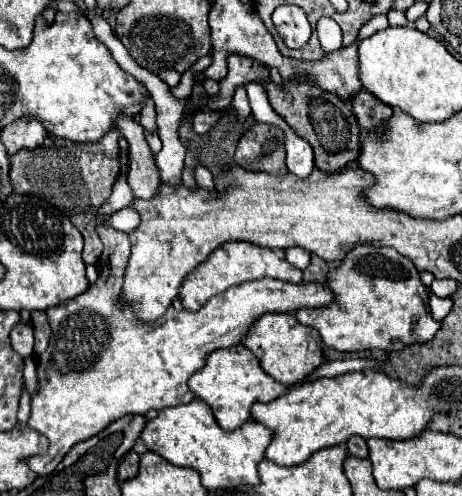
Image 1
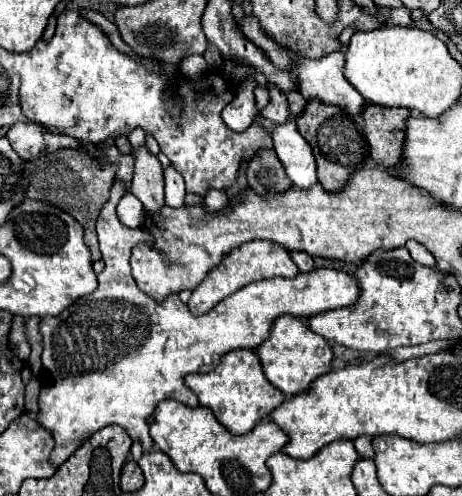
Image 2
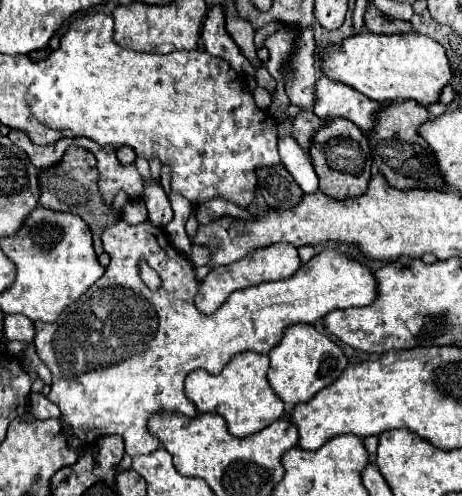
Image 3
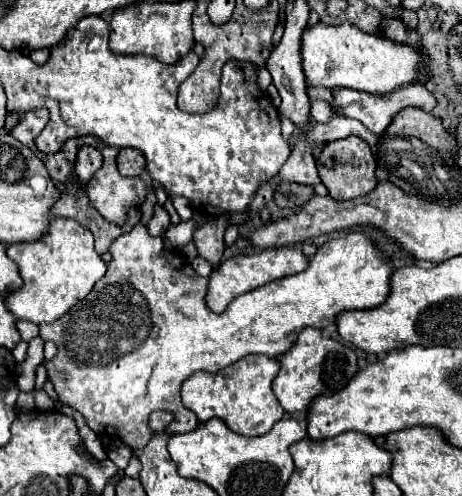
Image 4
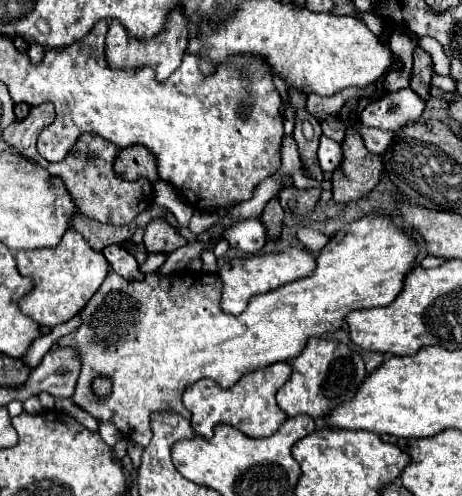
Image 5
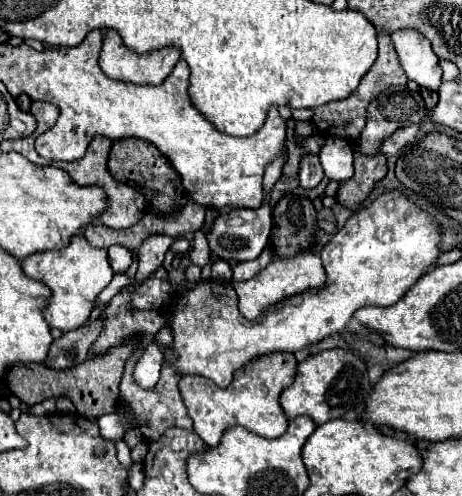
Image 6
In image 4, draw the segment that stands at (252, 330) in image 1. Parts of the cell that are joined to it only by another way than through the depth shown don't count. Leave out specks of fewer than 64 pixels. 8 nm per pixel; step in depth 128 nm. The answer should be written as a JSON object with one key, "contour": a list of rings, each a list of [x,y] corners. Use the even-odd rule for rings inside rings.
{"contour":[[[304,328],[298,334],[294,346],[286,354],[282,354],[278,360],[280,360],[280,372],[278,372],[272,388],[274,388],[274,394],[280,402],[280,406],[288,414],[304,412],[316,396],[332,394],[332,392],[344,388],[344,384],[348,384],[348,380],[358,370],[356,354],[348,346],[344,346],[332,338],[324,338],[320,334],[320,330],[316,330],[316,328]]]}

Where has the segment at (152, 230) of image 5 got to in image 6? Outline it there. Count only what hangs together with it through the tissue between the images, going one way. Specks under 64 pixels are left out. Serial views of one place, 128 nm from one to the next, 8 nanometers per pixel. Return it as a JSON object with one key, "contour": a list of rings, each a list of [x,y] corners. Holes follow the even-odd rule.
{"contour":[[[156,234],[156,236],[148,236],[148,240],[142,242],[142,246],[138,248],[138,272],[136,272],[136,282],[146,280],[154,270],[158,270],[164,262],[164,256],[170,248],[170,244],[174,242],[172,236],[164,236],[164,234]]]}

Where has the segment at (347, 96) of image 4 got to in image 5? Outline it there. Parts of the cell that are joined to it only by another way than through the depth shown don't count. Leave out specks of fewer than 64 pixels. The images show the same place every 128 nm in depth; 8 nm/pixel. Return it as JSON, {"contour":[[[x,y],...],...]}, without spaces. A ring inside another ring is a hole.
{"contour":[[[410,88],[384,94],[382,98],[370,100],[358,114],[364,126],[380,130],[398,130],[408,122],[414,122],[424,112],[424,100]]]}

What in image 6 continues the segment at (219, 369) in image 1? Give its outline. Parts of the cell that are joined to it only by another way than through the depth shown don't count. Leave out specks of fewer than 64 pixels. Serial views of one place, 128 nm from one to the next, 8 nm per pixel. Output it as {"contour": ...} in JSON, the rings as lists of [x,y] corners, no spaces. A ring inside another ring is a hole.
{"contour":[[[268,354],[258,360],[252,360],[242,370],[236,372],[234,382],[228,388],[218,388],[212,380],[202,376],[184,376],[180,380],[180,394],[186,402],[188,414],[194,420],[196,434],[208,444],[216,446],[220,436],[230,426],[244,426],[248,432],[264,436],[264,438],[278,438],[286,432],[288,418],[278,402],[280,392],[292,384],[296,376],[296,358],[294,354]]]}

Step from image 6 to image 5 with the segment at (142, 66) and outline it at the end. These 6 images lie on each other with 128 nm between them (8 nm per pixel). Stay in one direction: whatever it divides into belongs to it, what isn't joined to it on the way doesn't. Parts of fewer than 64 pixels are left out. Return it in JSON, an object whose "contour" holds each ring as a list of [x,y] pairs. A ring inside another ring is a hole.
{"contour":[[[174,8],[168,14],[168,20],[162,32],[158,32],[152,38],[142,38],[142,40],[128,36],[126,28],[118,20],[112,20],[108,28],[108,36],[106,36],[106,60],[112,68],[126,68],[126,70],[140,68],[140,66],[152,66],[156,70],[156,78],[162,82],[182,64],[186,46],[188,46],[188,18],[184,16],[180,8]]]}

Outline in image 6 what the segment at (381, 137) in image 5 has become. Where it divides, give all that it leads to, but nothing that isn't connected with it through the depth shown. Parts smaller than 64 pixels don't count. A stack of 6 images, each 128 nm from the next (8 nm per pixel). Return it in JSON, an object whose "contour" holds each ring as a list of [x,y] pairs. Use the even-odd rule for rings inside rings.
{"contour":[[[408,126],[408,128],[400,128],[396,130],[392,136],[388,136],[388,140],[384,140],[380,144],[380,152],[384,156],[392,156],[396,152],[400,152],[406,144],[410,144],[418,134],[418,126]]]}

